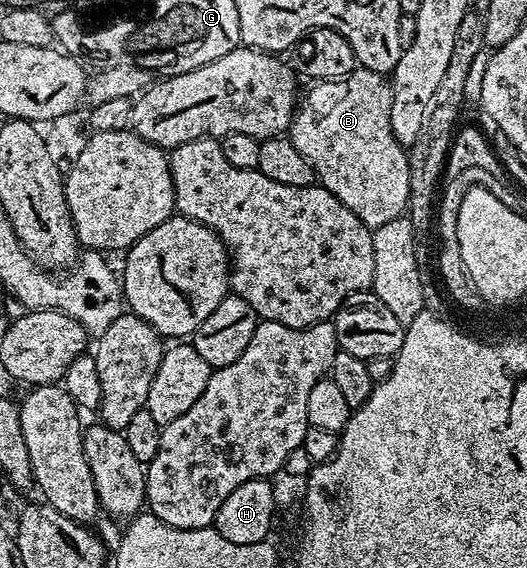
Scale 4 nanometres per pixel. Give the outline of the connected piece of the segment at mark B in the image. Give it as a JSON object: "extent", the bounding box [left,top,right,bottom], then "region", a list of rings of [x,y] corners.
{"extent":[290,68,410,231],"region":[[[355,68],[353,73],[341,81],[319,81],[310,94],[297,106],[290,122],[290,142],[312,163],[314,176],[344,207],[348,207],[371,231],[407,212],[410,204],[410,180],[407,150],[392,135],[392,91],[391,82],[371,69]]]}

